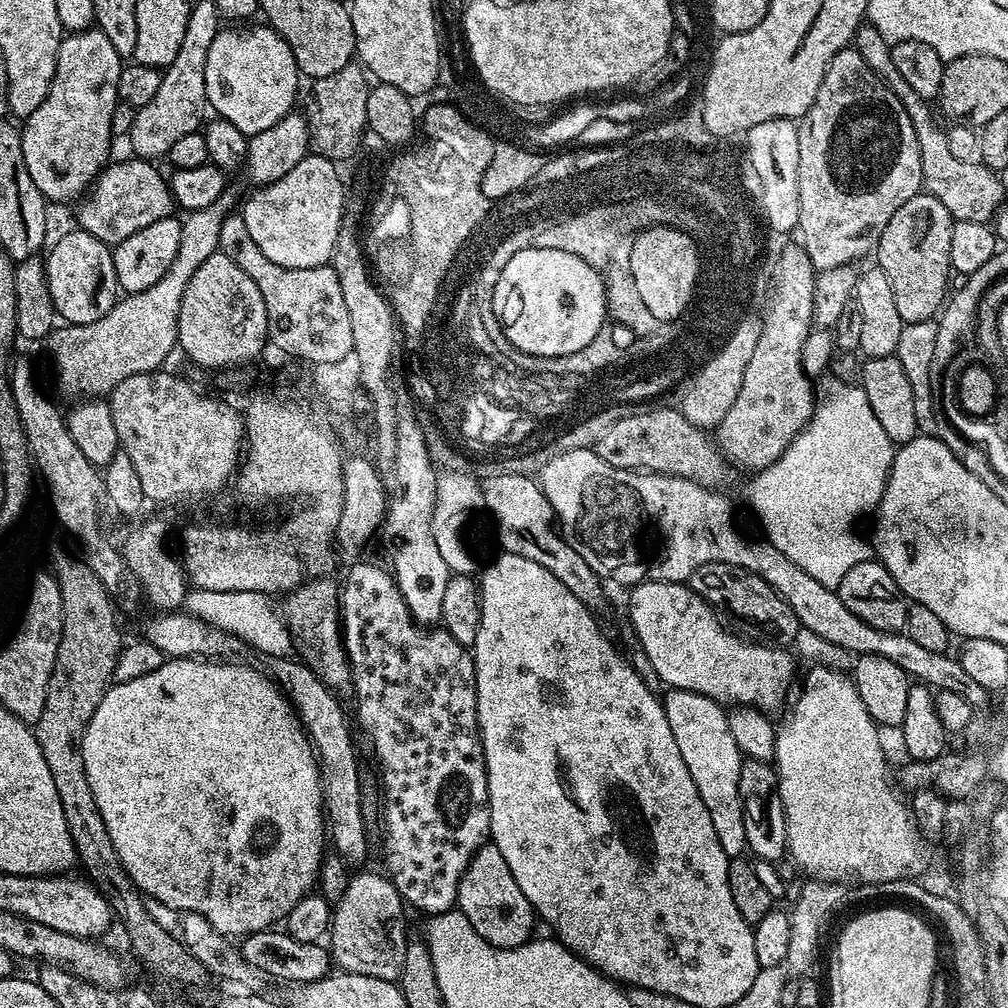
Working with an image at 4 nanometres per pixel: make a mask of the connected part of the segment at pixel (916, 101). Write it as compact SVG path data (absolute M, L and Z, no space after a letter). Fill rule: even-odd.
M867 22L861 24L856 31L854 47L858 54L862 54L866 66L870 66L870 70L874 70L874 74L892 91L894 98L902 102L902 110L906 110L906 118L910 118L910 126L914 126L914 134L918 138L918 150L922 158L923 191L938 198L938 201L946 206L953 221L989 223L1005 203L1006 190L1002 186L999 175L982 163L972 160L963 161L950 152L947 131L943 127L940 129L936 125L935 118L932 117L933 105L924 100L922 94L915 92L906 83L906 78L902 78L902 74L894 66L892 45L886 38L882 38L882 34L878 34L874 25Z

